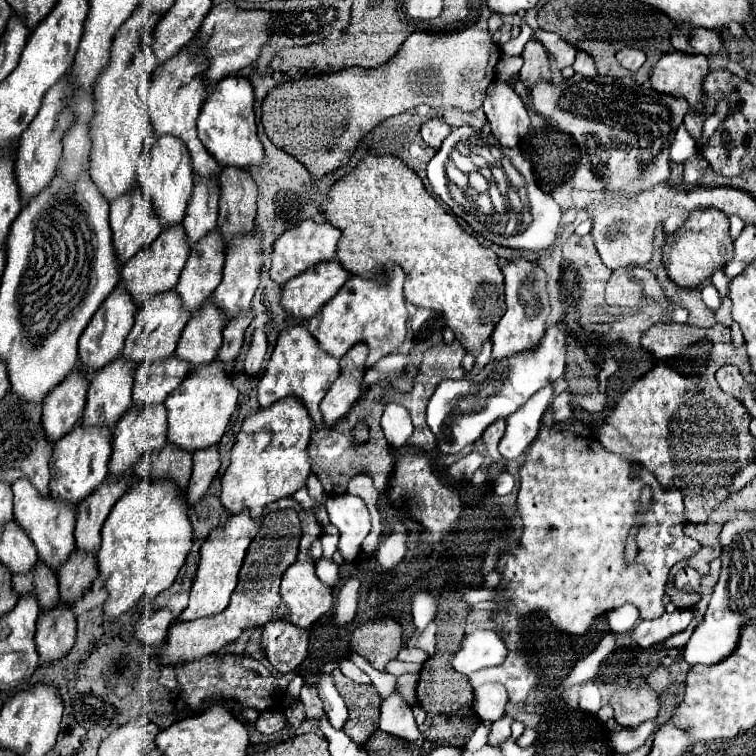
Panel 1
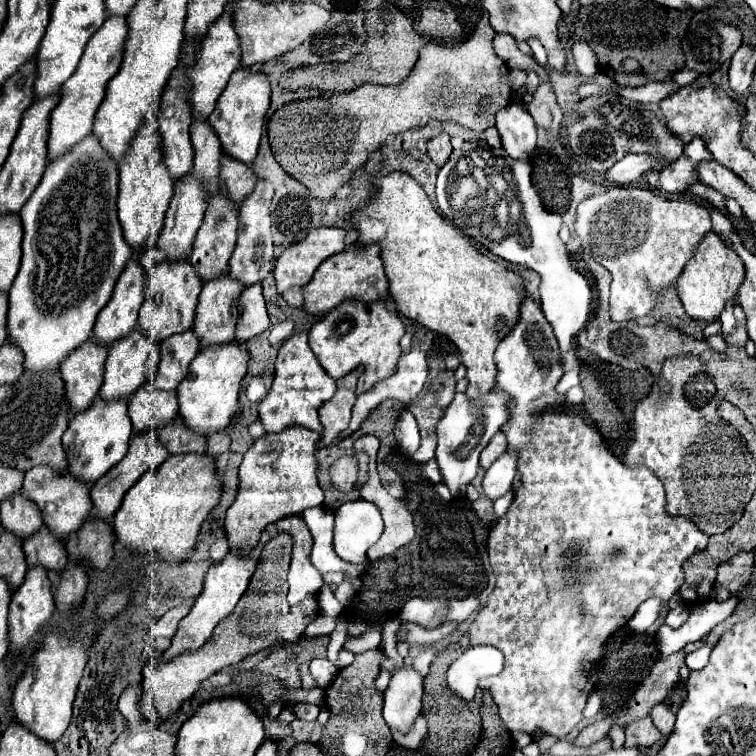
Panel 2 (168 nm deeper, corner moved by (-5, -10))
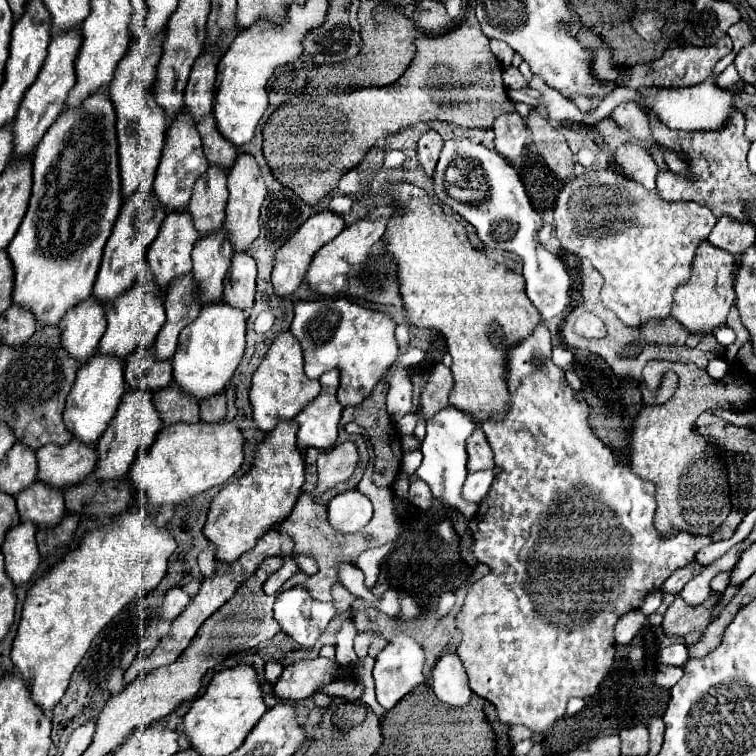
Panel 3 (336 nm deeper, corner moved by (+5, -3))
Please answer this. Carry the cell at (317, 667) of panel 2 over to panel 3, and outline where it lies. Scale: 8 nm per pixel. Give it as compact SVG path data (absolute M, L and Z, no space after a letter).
M304 586L280 592L274 602L274 618L282 630L304 648L314 646L316 638L324 632L334 614L334 602L314 600Z

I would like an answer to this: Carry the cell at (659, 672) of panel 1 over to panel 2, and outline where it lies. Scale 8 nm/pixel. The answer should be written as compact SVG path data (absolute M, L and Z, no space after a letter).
M656 703L650 711L650 717L662 735L670 735L670 731L674 729L674 713L668 709L666 703Z

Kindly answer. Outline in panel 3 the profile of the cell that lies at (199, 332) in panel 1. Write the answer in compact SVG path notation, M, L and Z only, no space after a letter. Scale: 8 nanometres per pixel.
M224 226L214 232L214 236L206 234L196 242L192 250L192 262L202 306L222 300L222 280L226 278L226 272L230 268L232 254L234 248Z

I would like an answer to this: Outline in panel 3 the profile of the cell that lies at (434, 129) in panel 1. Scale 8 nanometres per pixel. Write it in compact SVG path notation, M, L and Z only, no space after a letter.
M426 130L420 136L420 140L418 140L418 150L416 150L418 152L418 162L420 162L420 166L424 168L424 172L430 178L434 174L434 168L436 168L436 162L438 162L440 150L442 150L442 144L444 144L444 140L434 130Z

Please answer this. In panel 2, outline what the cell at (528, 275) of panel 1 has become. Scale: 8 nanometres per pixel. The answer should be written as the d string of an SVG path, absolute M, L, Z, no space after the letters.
M526 297L520 305L520 319L516 323L516 327L512 329L510 335L506 335L494 353L494 361L498 367L498 375L496 375L496 385L502 391L508 391L508 395L512 395L512 423L508 423L508 427L502 427L502 431L506 433L508 445L516 447L520 451L520 463L518 463L518 471L522 475L522 487L516 491L516 497L510 505L510 509L506 511L506 515L502 515L494 525L492 531L488 535L488 553L490 553L490 565L492 571L496 575L496 587L490 593L484 609L476 615L474 623L468 627L468 635L472 645L494 645L498 647L504 657L506 657L506 665L504 671L496 677L488 677L480 681L480 689L490 691L494 703L500 709L500 717L504 721L504 725L510 731L526 731L526 733L534 733L536 729L554 735L554 737L564 737L568 735L580 721L582 721L582 709L586 705L586 697L588 693L594 689L596 681L598 681L598 671L596 671L596 663L600 661L602 653L604 653L604 643L606 639L620 627L624 627L628 623L628 619L636 613L638 605L650 597L660 597L662 599L662 609L659 617L665 619L668 611L670 597L674 593L678 593L680 585L684 583L684 573L682 573L682 563L688 561L694 553L700 553L708 547L708 535L704 535L698 525L694 521L690 521L688 517L672 517L670 513L666 513L666 493L664 487L660 483L660 479L648 469L648 467L626 467L624 463L620 463L604 445L602 437L598 435L598 431L590 425L584 423L584 419L576 417L576 415L568 415L564 411L558 409L558 405L564 403L564 397L556 395L554 387L562 377L562 367L560 367L560 351L558 351L558 343L556 337L552 333L550 323L546 321L542 309L538 303L534 303L530 297Z

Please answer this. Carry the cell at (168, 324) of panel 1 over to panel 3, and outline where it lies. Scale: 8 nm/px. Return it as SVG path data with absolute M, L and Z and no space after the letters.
M180 210L180 212L168 212L162 226L160 226L160 232L154 240L154 244L150 246L148 254L146 254L146 262L148 262L148 268L150 272L156 276L156 282L162 286L162 288L168 288L172 278L180 276L180 274L188 274L192 272L192 248L198 240L198 230L194 228L194 222L190 218L190 212L188 210Z

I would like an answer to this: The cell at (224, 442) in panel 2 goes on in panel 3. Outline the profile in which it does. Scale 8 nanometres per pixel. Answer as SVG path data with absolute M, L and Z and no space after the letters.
M224 392L202 400L202 404L200 404L200 420L202 422L220 422L224 416L226 416Z

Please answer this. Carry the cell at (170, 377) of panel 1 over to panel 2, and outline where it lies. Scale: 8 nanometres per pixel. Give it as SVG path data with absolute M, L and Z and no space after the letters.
M188 331L188 335L176 335L176 339L168 339L168 343L160 343L160 365L156 375L149 381L160 391L174 391L186 379L188 367L196 353L196 339L192 339L192 331Z

